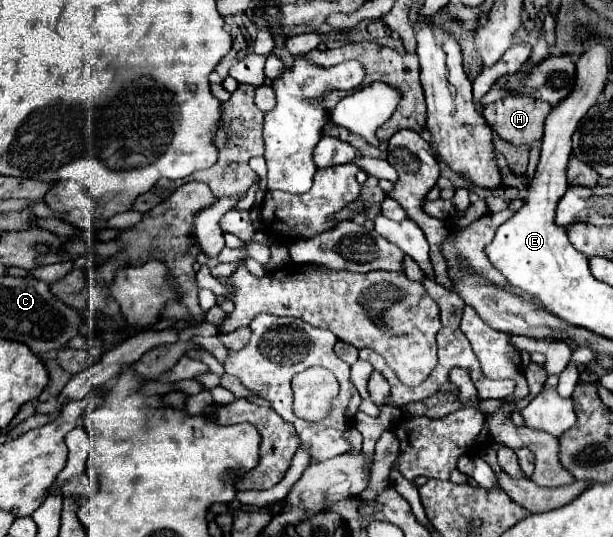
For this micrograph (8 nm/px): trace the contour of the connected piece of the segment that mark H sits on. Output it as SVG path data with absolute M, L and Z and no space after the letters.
M514 95L486 105L484 119L504 141L536 145L542 141L546 113L542 113L542 101Z

